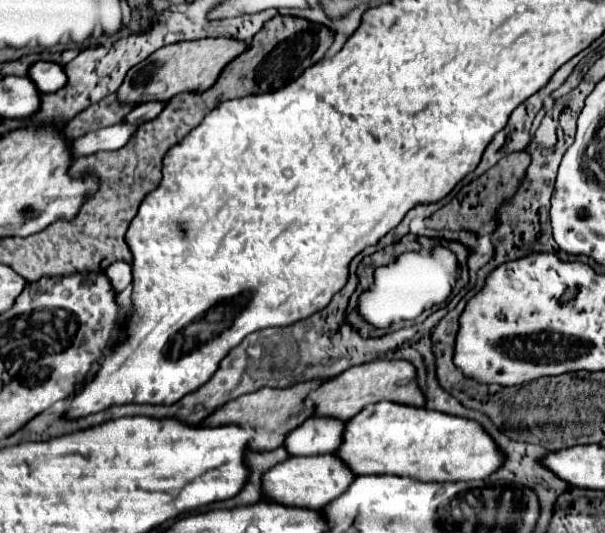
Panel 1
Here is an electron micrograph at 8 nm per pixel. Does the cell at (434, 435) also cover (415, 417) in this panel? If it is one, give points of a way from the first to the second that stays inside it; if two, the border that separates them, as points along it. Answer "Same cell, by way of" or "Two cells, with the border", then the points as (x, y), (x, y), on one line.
Same cell, by way of (434, 424)

